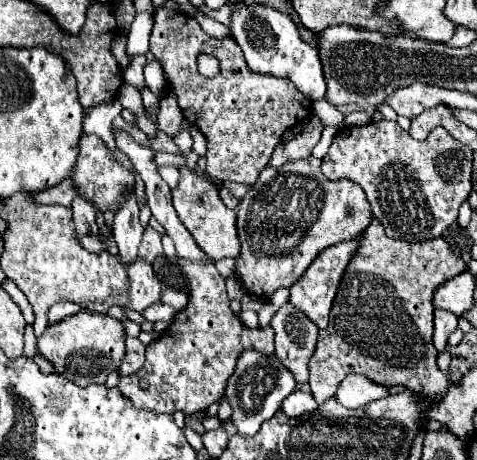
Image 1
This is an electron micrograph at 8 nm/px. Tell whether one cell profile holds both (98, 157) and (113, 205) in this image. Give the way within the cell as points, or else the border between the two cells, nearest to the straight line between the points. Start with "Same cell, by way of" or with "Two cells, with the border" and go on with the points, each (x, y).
Same cell, by way of (110, 193)

